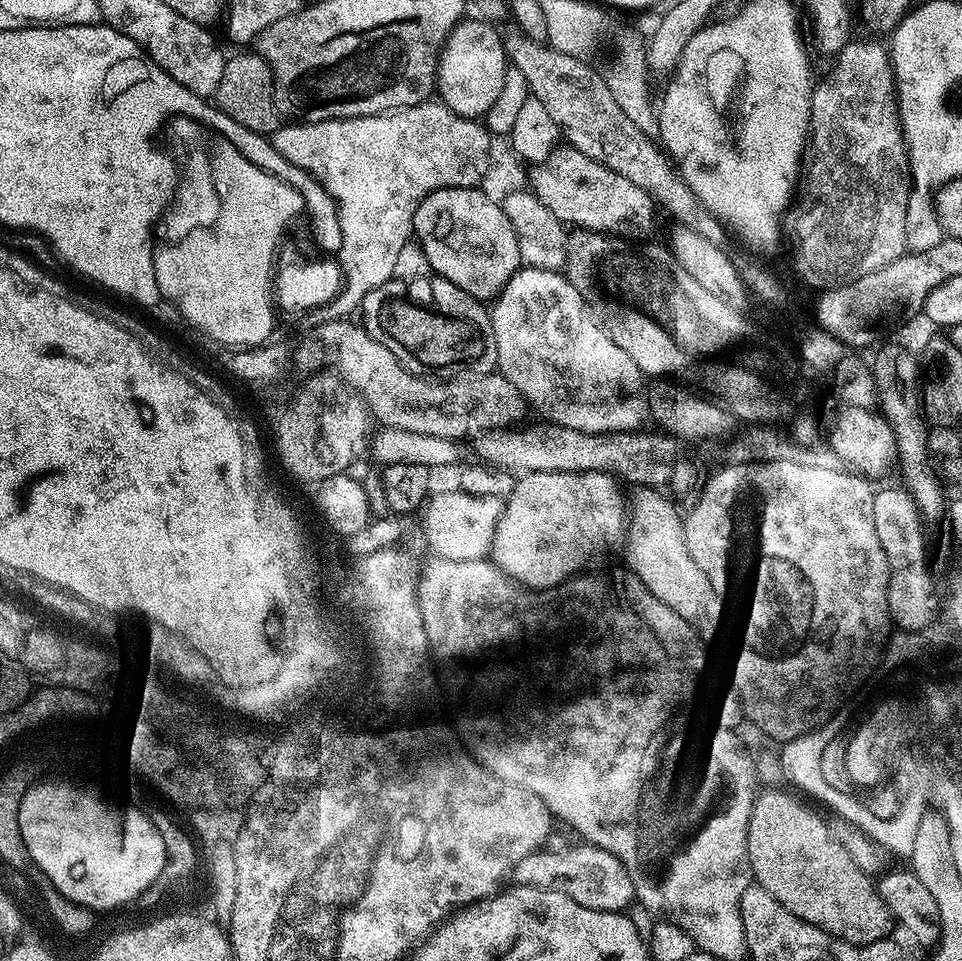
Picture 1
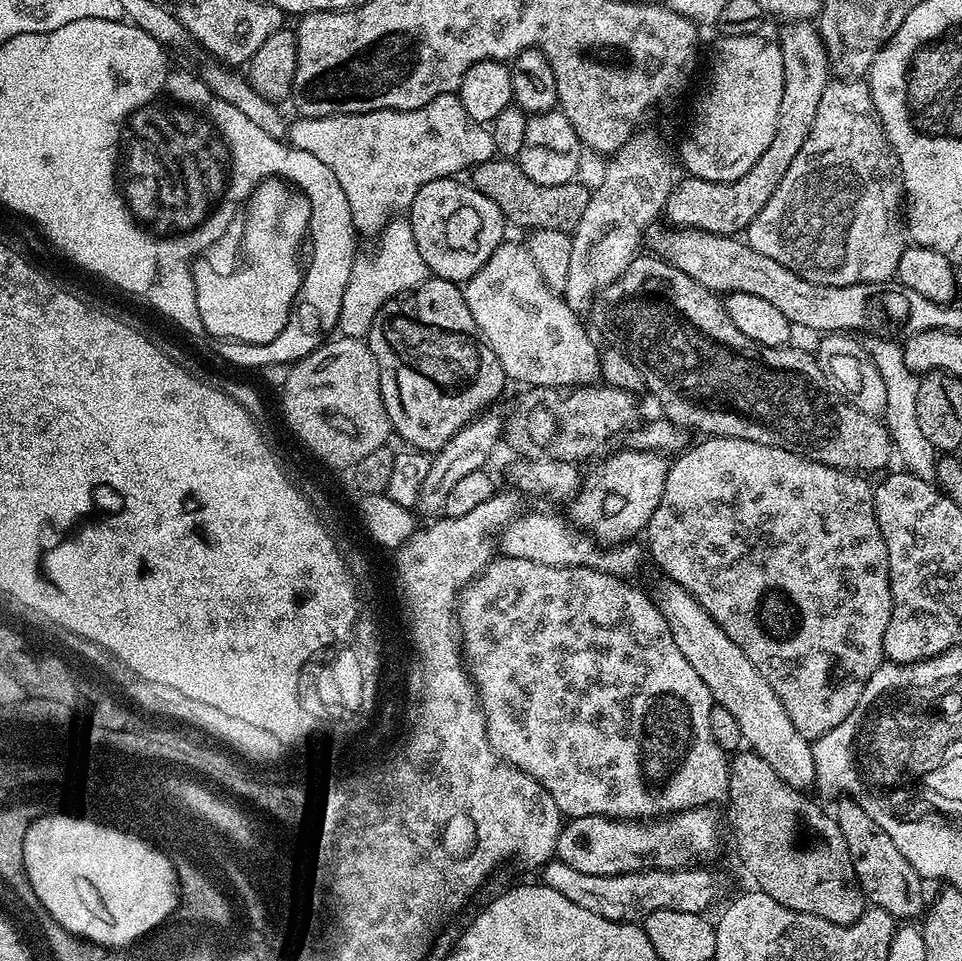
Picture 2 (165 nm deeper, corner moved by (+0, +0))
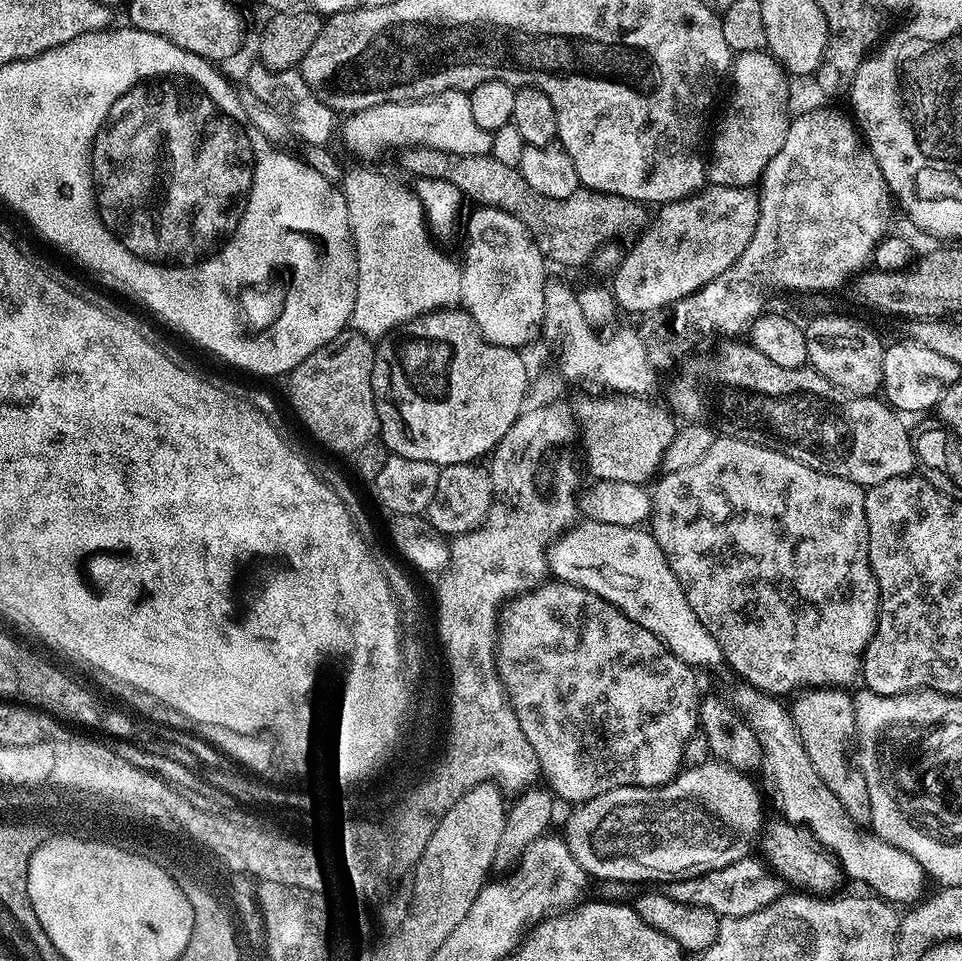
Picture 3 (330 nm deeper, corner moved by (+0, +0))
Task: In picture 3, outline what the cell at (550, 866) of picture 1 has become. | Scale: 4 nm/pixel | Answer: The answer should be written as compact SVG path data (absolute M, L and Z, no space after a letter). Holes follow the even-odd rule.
M749 858L734 862L730 866L722 866L722 870L710 870L694 878L671 881L666 891L670 898L678 902L686 902L690 906L702 906L723 918L754 914L754 910L762 910L770 906L770 902L785 895L786 885L763 859Z

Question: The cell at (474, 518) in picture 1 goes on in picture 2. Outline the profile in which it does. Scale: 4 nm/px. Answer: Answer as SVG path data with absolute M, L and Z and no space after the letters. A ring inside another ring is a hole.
M532 512L529 516L517 515L516 519L508 523L499 533L499 551L506 556L526 558L530 562L555 568L596 568L599 572L621 578L632 578L639 570L639 543L629 542L601 547L588 533L581 532L575 524L569 522L563 515L560 516L551 516L548 512Z

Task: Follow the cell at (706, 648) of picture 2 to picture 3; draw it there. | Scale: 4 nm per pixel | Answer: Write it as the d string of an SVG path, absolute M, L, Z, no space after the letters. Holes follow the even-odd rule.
M755 690L749 691L748 712L746 719L760 737L760 745L764 748L766 768L772 771L772 780L780 791L780 804L784 807L783 819L789 824L807 828L825 852L835 857L840 865L841 873L860 884L865 884L867 891L873 896L887 901L893 906L912 906L925 895L926 877L922 866L910 858L898 846L890 846L881 836L871 831L862 831L861 825L855 824L846 814L842 802L834 798L833 792L826 790L826 782L818 778L818 770L814 770L814 762L806 754L802 742L796 733L791 713L784 708L779 699Z

